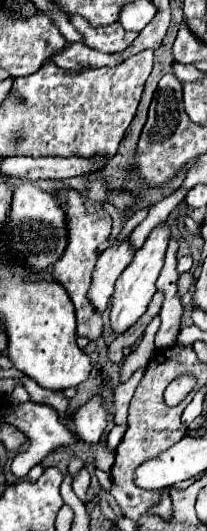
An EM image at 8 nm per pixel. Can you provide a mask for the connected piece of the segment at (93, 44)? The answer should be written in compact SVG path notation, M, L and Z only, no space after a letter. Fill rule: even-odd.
M69 17L69 21L83 35L83 41L87 47L103 53L123 51L137 37L135 31L125 31L119 23L111 23L111 25L103 25L101 29L95 29L93 25L87 25L83 17Z

